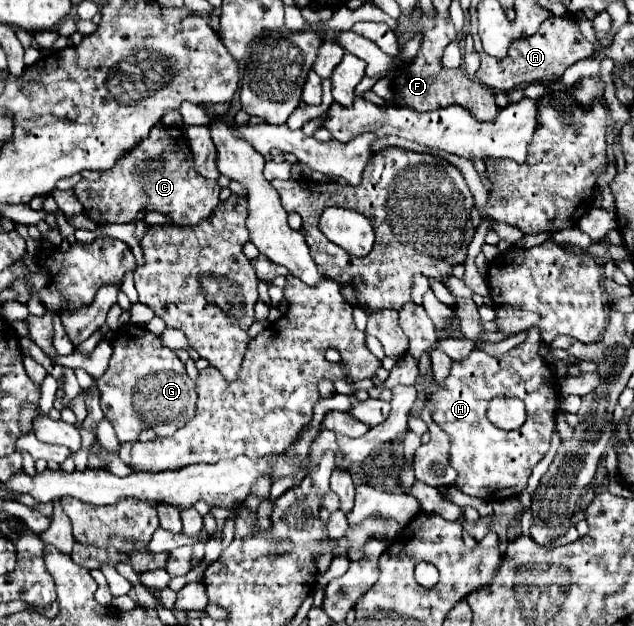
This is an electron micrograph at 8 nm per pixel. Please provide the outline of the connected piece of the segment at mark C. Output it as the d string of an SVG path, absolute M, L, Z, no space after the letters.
M160 123L152 127L150 137L140 141L140 147L134 147L130 153L122 155L112 169L102 171L98 181L90 183L82 179L76 191L80 203L92 203L82 207L84 215L96 225L138 221L144 213L152 211L164 213L176 225L198 225L214 215L216 207L220 205L218 195L218 183L196 173L186 139L182 135L172 137Z

